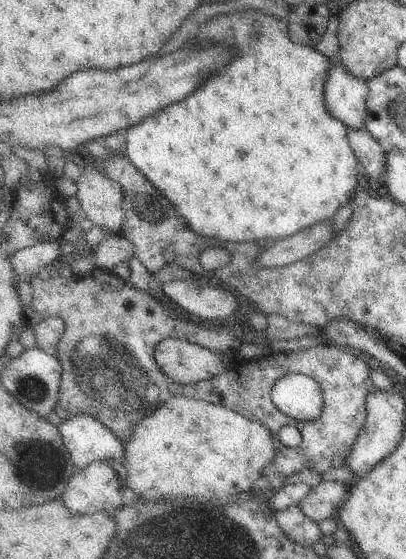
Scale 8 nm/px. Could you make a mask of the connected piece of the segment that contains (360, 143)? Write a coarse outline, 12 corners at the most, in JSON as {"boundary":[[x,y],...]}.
{"boundary":[[365,128],[349,130],[366,174],[386,172],[386,150]]}

